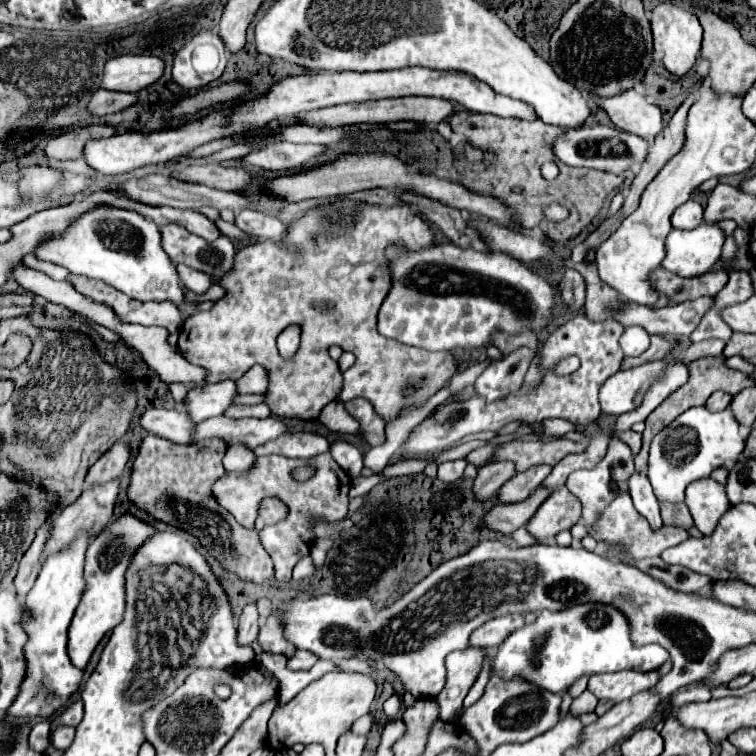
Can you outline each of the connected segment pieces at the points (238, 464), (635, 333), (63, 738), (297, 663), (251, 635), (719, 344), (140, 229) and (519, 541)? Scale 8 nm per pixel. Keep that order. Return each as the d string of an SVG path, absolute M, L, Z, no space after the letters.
M231 444L227 448L227 454L223 458L223 466L225 470L233 470L233 472L243 472L249 470L255 462L255 454L251 448L243 446L243 444Z
M629 326L620 338L620 346L625 356L639 356L650 345L650 335L641 326Z
M61 726L53 736L51 736L51 744L59 750L67 750L71 746L75 738L75 728L69 728L69 726Z
M297 650L291 658L289 658L289 668L291 670L309 670L313 664L317 662L317 656L307 652L307 650Z
M247 604L243 608L243 614L239 616L239 626L237 626L237 642L239 646L251 646L259 628L257 628L257 608L255 604Z
M703 340L703 342L697 342L697 344L691 344L687 350L683 352L675 352L671 362L693 362L695 358L699 356L715 356L715 354L721 354L725 348L725 342L723 340Z
M99 204L83 212L83 216L69 222L63 234L43 238L35 248L35 256L59 264L71 274L105 280L135 300L173 300L183 318L189 318L197 306L183 300L179 274L161 248L161 232L155 222L125 208Z
M525 528L515 530L515 532L511 534L511 538L515 540L515 544L517 544L517 546L531 546L531 544L535 544L535 538L533 538Z

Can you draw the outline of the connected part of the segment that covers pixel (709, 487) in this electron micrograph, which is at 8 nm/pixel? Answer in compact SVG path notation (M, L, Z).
M713 478L695 480L687 488L685 504L693 516L695 526L703 534L711 534L719 522L719 518L729 510L731 502L725 496L725 486L715 482Z

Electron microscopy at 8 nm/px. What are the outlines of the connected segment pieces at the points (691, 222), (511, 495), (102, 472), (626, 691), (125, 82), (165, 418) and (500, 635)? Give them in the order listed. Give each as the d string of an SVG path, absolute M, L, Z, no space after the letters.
M689 200L689 202L681 204L671 216L673 228L681 228L681 230L693 230L701 222L703 222L703 206L695 200Z
M533 466L521 474L515 474L511 480L507 480L499 492L497 498L501 504L511 504L511 502L521 502L525 500L531 492L535 492L537 486L541 486L543 478L547 478L551 472L549 466Z
M123 442L115 444L115 448L111 448L111 452L103 454L89 468L85 484L93 486L93 484L105 484L105 482L117 480L121 476L121 472L123 472L123 466L127 464L127 460L129 460L129 448Z
M623 670L623 672L611 672L611 674L595 674L589 678L589 690L601 700L613 700L621 702L631 698L639 690L653 688L659 682L657 672L635 672L635 670Z
M119 56L105 64L103 88L117 92L139 92L155 84L165 70L157 56Z
M149 408L141 414L139 424L149 434L161 436L175 444L189 444L191 428L195 426L183 410L163 410L163 408Z
M521 614L499 616L495 620L489 620L487 624L483 624L481 628L477 628L471 634L469 646L473 646L473 648L497 648L511 632L515 632L523 624L525 622L523 622Z

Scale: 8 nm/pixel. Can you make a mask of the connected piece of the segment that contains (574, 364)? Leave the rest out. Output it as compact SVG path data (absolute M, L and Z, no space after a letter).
M571 356L571 358L561 360L555 372L557 372L557 374L571 374L571 372L575 372L577 368L579 368L579 358L577 358L577 356Z

